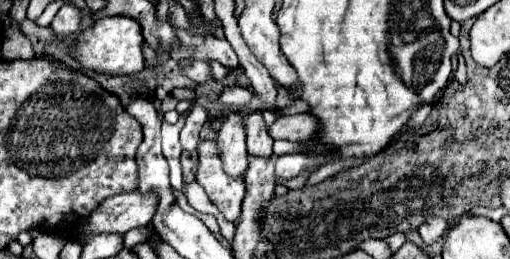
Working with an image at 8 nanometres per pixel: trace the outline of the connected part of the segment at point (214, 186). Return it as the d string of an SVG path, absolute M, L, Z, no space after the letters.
M202 140L198 146L196 182L206 190L210 202L220 210L220 214L236 224L242 212L246 184L244 178L226 176L214 140Z

